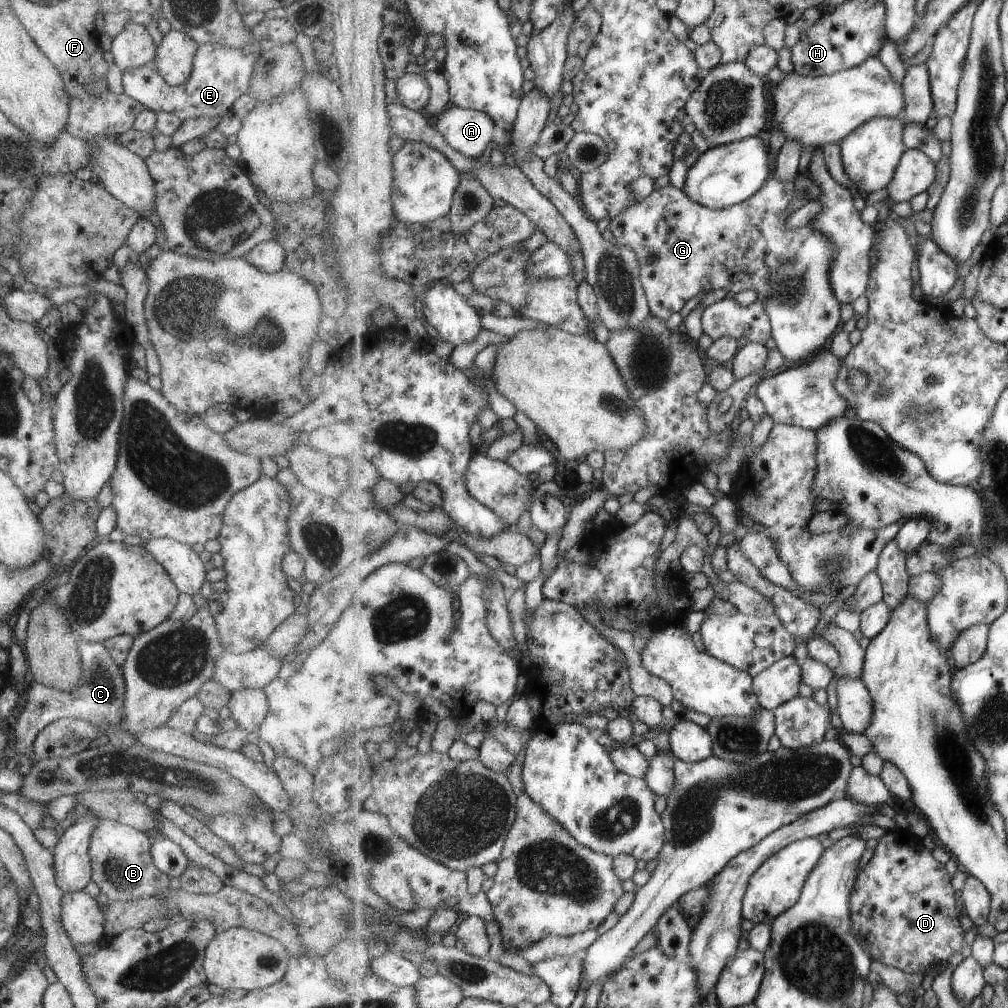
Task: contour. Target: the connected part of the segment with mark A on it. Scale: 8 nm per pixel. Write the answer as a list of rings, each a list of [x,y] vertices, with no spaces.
[[[451,106],[440,116],[436,128],[466,157],[482,157],[491,148],[496,125],[496,120],[483,111]]]

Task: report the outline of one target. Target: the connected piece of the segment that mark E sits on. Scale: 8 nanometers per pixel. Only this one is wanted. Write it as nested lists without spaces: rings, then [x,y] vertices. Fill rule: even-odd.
[[[257,41],[243,48],[200,45],[193,61],[193,70],[188,81],[181,86],[171,86],[160,76],[154,65],[124,71],[122,77],[124,93],[139,101],[153,112],[173,113],[182,121],[197,117],[228,116],[233,103],[250,89],[256,62],[264,50]]]

